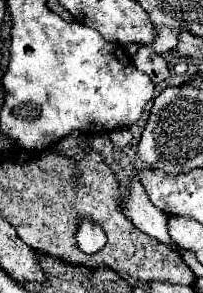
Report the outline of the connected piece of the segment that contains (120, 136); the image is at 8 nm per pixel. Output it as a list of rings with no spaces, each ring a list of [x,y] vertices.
[[[127,128],[113,130],[113,132],[109,134],[109,138],[111,138],[113,146],[127,146],[127,144],[129,144],[129,140],[131,140],[131,132],[129,132]]]

